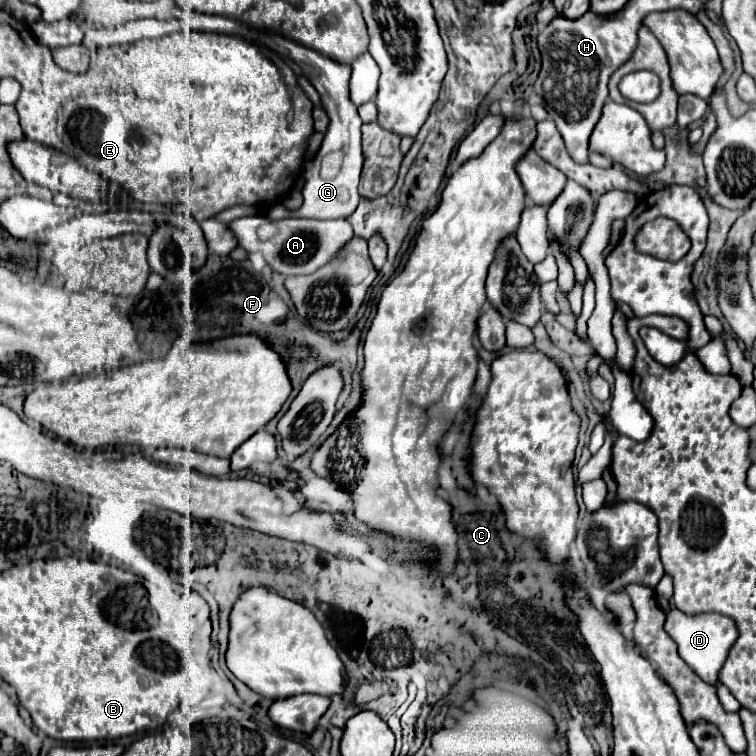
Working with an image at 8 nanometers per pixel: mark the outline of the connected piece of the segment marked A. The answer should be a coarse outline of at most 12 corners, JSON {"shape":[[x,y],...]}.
{"shape":[[345,219],[229,225],[273,271],[309,275],[353,239]]}

